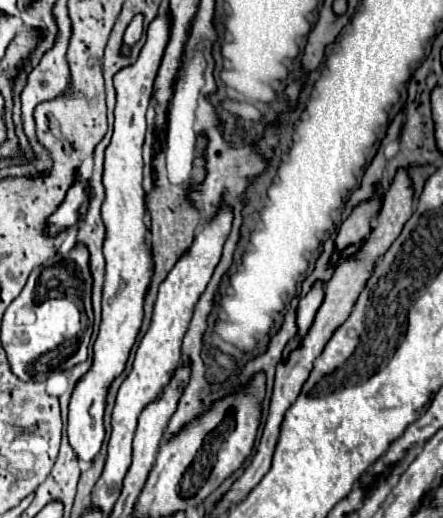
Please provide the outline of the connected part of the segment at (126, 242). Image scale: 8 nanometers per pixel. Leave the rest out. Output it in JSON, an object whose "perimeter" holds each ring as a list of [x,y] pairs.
{"perimeter":[[[157,16],[147,30],[147,42],[135,64],[115,74],[115,124],[109,146],[105,148],[103,186],[105,200],[101,206],[101,218],[105,224],[103,254],[107,260],[105,286],[103,286],[103,312],[99,334],[93,344],[93,364],[77,380],[69,400],[69,444],[83,462],[91,462],[105,438],[103,410],[109,386],[125,370],[125,362],[135,344],[137,332],[143,320],[143,300],[153,274],[153,258],[145,246],[145,202],[143,202],[143,142],[147,134],[147,106],[153,92],[153,80],[163,58],[165,44],[169,40],[169,16]]]}

